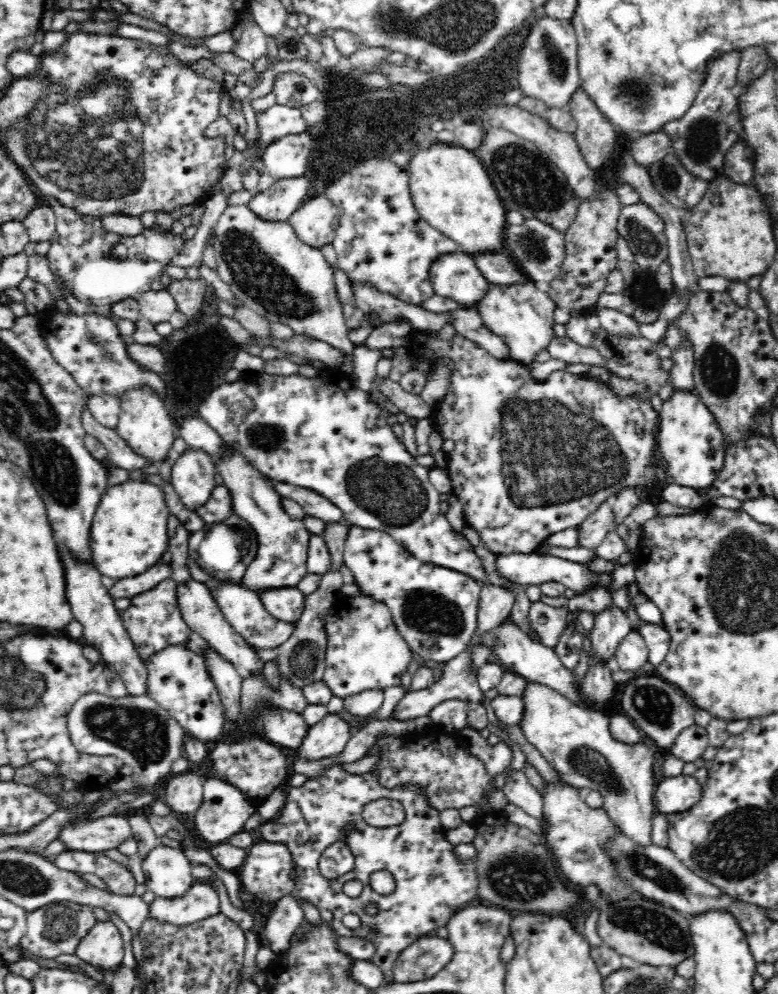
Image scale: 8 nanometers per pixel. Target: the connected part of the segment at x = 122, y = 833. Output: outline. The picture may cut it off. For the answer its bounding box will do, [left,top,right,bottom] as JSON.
[58,814,133,852]

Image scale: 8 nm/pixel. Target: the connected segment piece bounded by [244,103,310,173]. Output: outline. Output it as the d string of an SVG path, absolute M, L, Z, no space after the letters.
M278 103L270 106L264 112L256 113L256 124L258 126L258 140L248 143L248 148L244 153L245 155L248 152L251 153L251 148L255 148L258 156L261 154L261 157L254 159L252 167L262 173L265 173L262 154L269 144L280 140L282 136L287 134L309 132L310 129L299 108Z

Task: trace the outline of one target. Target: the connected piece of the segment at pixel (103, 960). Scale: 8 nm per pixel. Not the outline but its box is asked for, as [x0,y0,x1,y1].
[75,920,124,971]

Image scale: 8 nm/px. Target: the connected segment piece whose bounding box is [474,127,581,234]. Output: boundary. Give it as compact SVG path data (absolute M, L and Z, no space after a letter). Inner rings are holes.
M492 127L487 128L482 144L474 153L485 166L507 211L538 218L564 234L570 230L580 199L569 186L566 175L533 142L502 127Z

